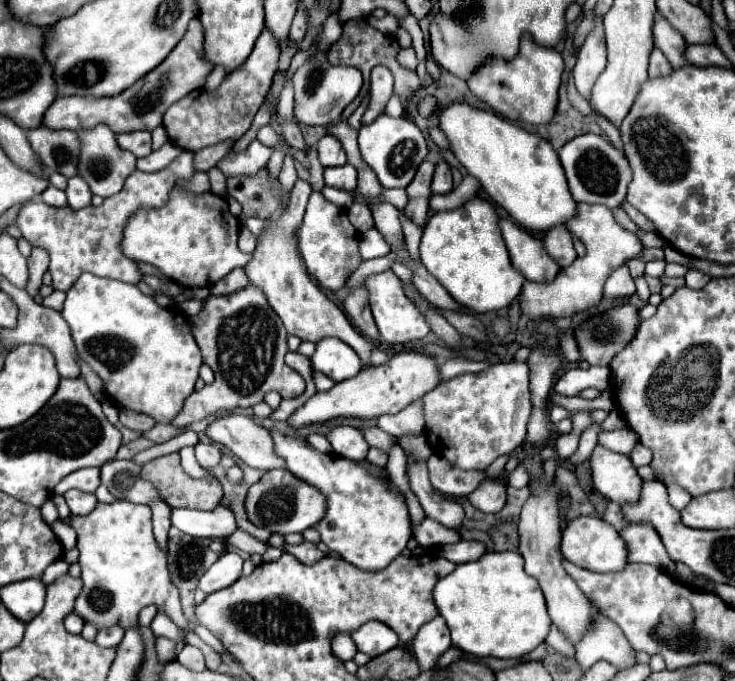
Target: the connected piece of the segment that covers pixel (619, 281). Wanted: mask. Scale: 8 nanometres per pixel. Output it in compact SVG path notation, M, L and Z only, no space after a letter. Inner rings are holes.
M626 264L620 266L618 270L614 270L604 284L604 296L608 296L608 298L610 296L630 296L634 292L636 292L634 280L632 280Z

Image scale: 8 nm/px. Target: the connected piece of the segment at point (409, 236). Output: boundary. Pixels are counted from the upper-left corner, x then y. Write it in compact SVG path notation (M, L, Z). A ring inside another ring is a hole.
M400 210L400 222L402 222L402 230L404 230L404 236L406 236L406 242L408 242L408 250L410 250L410 254L418 260L418 246L420 246L422 228L414 226L414 222L410 222L410 220L404 216L404 210Z

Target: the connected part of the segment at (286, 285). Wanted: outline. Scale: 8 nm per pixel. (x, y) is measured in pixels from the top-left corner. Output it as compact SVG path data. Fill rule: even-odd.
M296 180L290 192L288 204L280 212L276 212L272 220L268 220L266 230L258 238L258 246L254 250L252 260L244 266L244 272L252 286L264 290L264 296L268 298L270 306L284 322L284 328L290 336L298 336L308 342L320 342L322 338L328 338L328 336L340 338L342 342L346 342L356 350L356 354L364 364L370 364L368 358L372 352L372 342L364 338L358 330L354 330L354 326L350 324L350 320L346 318L346 314L336 302L328 300L322 288L306 272L302 254L298 254L298 242L294 242L294 234L302 224L310 194L312 194L310 184L304 180Z

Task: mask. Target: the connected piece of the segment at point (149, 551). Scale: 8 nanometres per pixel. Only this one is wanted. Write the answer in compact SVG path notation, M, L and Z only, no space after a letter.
M118 500L112 504L98 504L86 516L72 516L70 524L78 532L76 548L80 550L78 562L82 566L82 584L84 584L74 602L74 614L78 614L84 622L94 624L98 630L114 626L114 624L126 630L138 624L138 614L144 606L154 604L154 606L162 606L180 628L191 629L190 622L182 614L178 590L170 582L170 572L166 566L166 552L158 546L152 534L152 512L146 504L132 504L126 500Z

